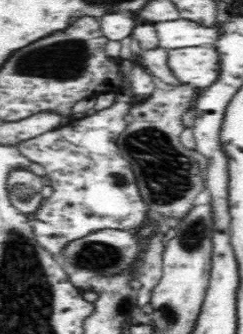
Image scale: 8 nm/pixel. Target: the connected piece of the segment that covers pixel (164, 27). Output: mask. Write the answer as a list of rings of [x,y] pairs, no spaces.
[[[181,18],[154,23],[157,45],[166,50],[213,44],[217,39],[217,26],[205,27]]]

